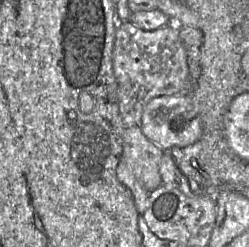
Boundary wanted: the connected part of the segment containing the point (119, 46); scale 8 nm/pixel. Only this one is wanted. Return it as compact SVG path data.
M130 21L118 22L113 48L113 70L118 83L119 109L126 126L139 126L147 103L158 96L187 94L190 92L190 71L186 50L179 35L180 26L169 24L165 27L146 31Z

